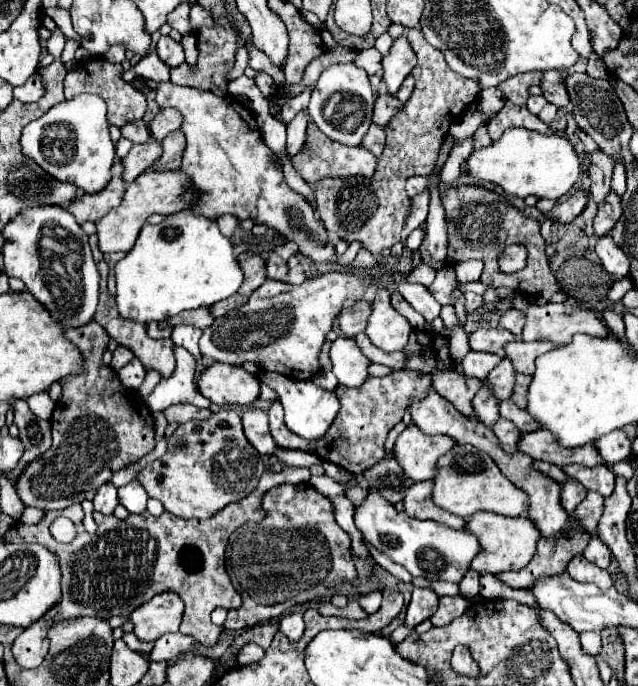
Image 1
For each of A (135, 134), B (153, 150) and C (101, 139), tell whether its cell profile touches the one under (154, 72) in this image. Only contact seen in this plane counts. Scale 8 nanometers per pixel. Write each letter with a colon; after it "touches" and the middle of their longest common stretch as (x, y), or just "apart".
A: apart
B: apart
C: apart

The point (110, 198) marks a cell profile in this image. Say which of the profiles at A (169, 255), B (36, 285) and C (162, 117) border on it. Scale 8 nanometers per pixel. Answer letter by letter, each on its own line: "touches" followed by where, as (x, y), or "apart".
A: apart
B: touches (72, 215)
C: apart

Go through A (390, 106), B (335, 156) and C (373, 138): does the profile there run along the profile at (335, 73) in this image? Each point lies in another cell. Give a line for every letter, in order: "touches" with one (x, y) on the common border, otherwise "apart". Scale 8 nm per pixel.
A: touches (372, 109)
B: touches (331, 138)
C: touches (365, 133)

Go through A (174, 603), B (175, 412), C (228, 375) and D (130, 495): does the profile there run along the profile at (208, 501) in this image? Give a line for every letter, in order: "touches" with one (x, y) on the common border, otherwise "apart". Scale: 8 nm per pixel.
A: apart
B: touches (197, 419)
C: touches (228, 406)
D: touches (143, 488)

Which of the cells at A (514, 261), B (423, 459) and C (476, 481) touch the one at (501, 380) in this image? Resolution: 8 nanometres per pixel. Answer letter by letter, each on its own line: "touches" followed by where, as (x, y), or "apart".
A: apart
B: apart
C: apart

